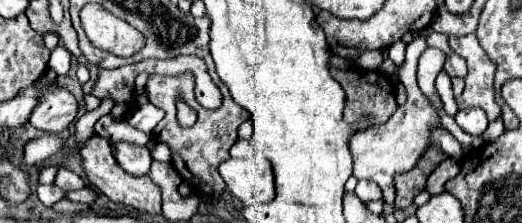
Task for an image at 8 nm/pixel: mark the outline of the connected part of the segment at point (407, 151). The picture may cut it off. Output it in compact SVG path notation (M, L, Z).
M423 37L415 38L407 45L405 61L398 68L398 80L407 88L407 102L395 110L395 114L389 118L387 124L361 130L361 132L353 134L349 140L349 150L353 156L353 176L357 180L365 178L365 180L377 182L377 186L381 186L381 190L383 190L383 200L387 204L393 204L393 200L395 200L393 178L397 174L409 172L417 164L423 150L431 144L429 130L433 126L441 124L437 110L433 106L429 106L429 100L423 96L423 92L417 86L417 64L419 57L427 48L427 43Z

